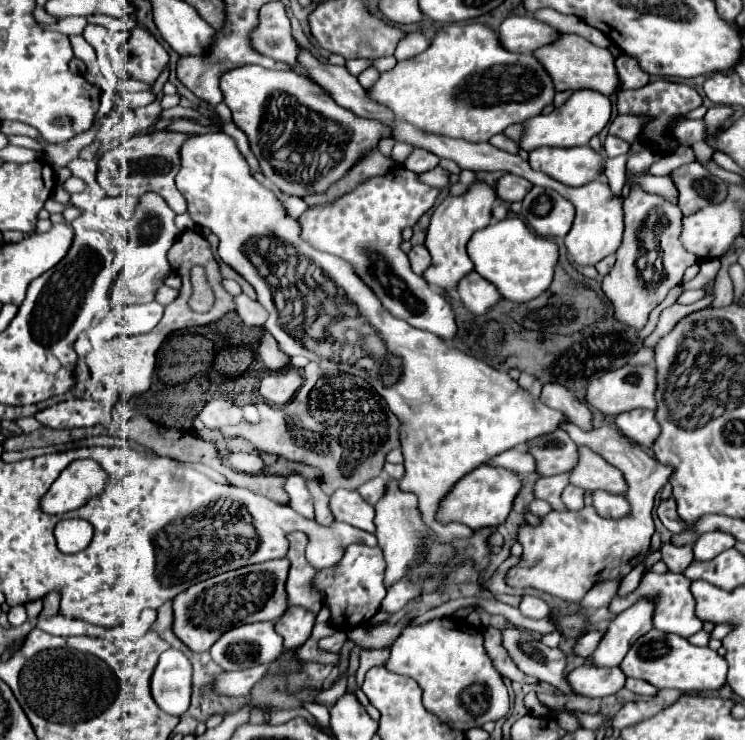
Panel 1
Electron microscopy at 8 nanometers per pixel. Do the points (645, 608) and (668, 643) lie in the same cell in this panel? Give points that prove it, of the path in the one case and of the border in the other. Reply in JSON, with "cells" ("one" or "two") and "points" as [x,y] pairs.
{"cells":"two","points":[[629,652],[629,650],[634,646],[634,643],[639,638],[642,638],[645,634],[647,634],[647,632],[650,632],[654,627]]}

